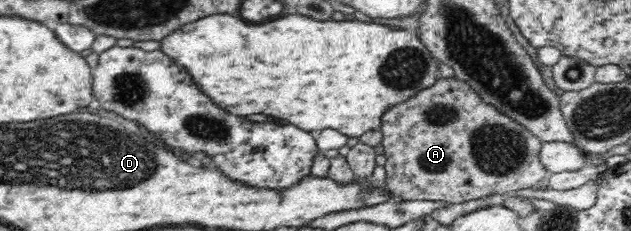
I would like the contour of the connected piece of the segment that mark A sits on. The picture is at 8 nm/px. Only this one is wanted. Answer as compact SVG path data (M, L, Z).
M439 77L434 84L402 104L392 106L382 122L387 188L398 200L432 200L460 204L491 194L534 188L548 175L538 158L543 141L495 106L484 102L472 87L458 78Z

